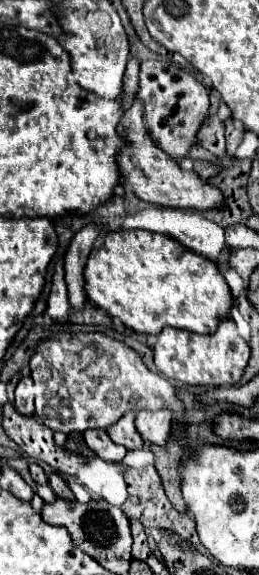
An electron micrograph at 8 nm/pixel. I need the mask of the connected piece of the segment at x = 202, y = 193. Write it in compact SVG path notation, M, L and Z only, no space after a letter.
M133 99L131 107L125 111L123 121L119 125L119 133L129 141L129 149L121 153L119 165L123 173L123 181L133 185L133 191L139 199L161 205L161 207L171 207L171 209L197 209L197 211L209 211L209 209L225 209L227 199L209 181L203 181L193 169L183 169L175 159L171 159L165 151L157 149L147 135L147 129L143 125L143 103L141 99Z

